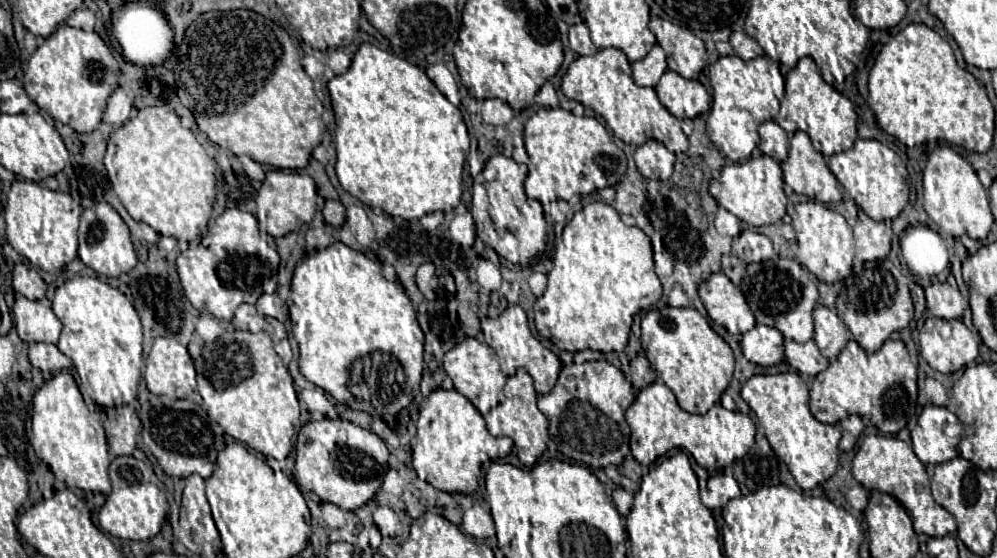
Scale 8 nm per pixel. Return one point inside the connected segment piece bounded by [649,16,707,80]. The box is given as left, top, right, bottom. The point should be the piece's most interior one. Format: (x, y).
(686, 55)

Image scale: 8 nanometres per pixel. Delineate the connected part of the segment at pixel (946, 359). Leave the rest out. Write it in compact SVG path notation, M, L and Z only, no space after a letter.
M927 318L920 331L919 352L933 370L953 374L977 358L979 344L961 320Z

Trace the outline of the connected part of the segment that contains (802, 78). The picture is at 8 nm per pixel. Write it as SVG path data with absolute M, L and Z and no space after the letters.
M809 56L801 58L785 78L785 94L780 101L777 124L786 132L799 130L809 134L813 146L823 156L851 150L857 140L857 114L853 104L821 78L819 68Z

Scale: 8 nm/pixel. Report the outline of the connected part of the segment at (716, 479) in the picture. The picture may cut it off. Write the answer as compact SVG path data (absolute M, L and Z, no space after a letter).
M725 474L709 475L706 489L699 492L701 501L709 509L724 508L729 500L741 496L739 483Z

